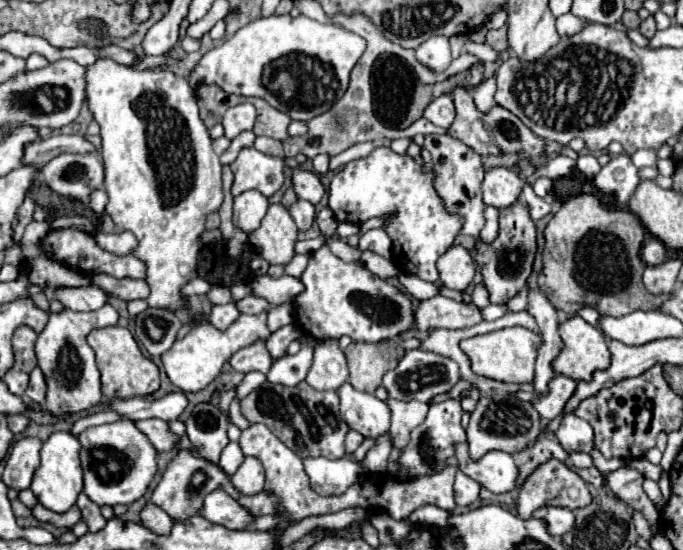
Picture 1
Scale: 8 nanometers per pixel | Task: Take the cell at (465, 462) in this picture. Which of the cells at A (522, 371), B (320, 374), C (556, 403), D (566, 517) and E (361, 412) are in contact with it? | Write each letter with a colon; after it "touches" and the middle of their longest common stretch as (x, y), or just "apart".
A: apart
B: apart
C: apart
D: apart
E: apart

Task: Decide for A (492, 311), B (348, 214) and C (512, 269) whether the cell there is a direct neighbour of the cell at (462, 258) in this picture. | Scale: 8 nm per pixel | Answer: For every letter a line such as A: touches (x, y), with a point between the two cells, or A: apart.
A: apart
B: touches (437, 260)
C: touches (474, 261)

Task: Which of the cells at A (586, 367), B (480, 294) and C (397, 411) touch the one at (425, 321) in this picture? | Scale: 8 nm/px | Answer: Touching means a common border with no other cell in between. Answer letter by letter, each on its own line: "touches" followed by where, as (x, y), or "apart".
A: apart
B: touches (476, 305)
C: apart

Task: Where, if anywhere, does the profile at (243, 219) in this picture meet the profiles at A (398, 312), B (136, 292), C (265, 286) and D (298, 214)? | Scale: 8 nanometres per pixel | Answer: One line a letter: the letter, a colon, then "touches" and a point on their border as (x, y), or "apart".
A: apart
B: apart
C: apart
D: apart

